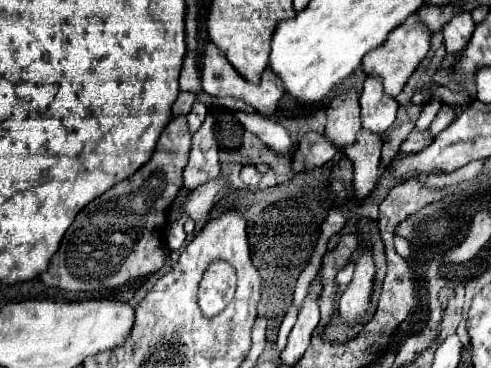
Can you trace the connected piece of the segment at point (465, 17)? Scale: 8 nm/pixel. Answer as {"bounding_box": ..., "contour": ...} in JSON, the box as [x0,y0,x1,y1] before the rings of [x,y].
{"bounding_box":[443,11,475,53],"contour":[[[469,11],[457,13],[445,27],[443,27],[443,37],[445,37],[445,47],[447,53],[459,53],[471,39],[471,33],[475,29],[473,17]]]}

